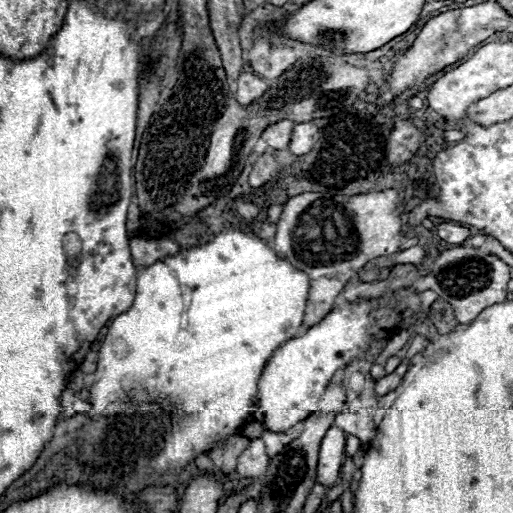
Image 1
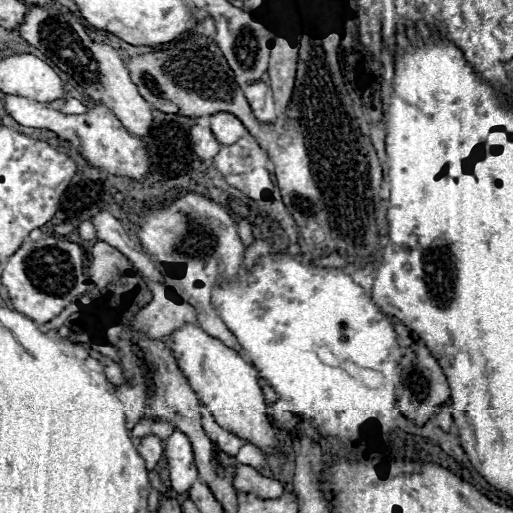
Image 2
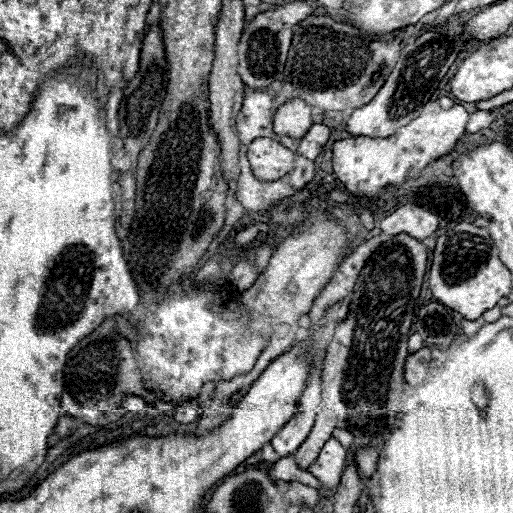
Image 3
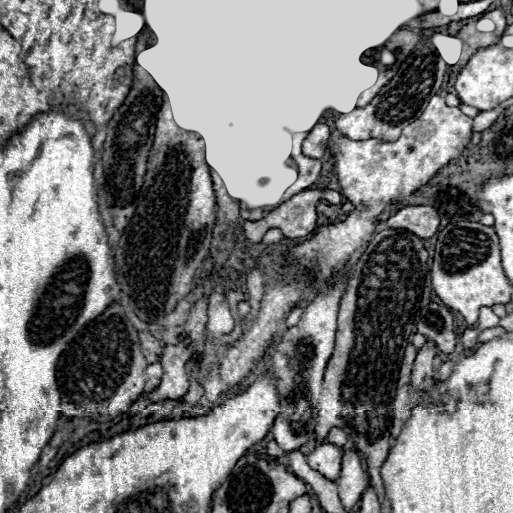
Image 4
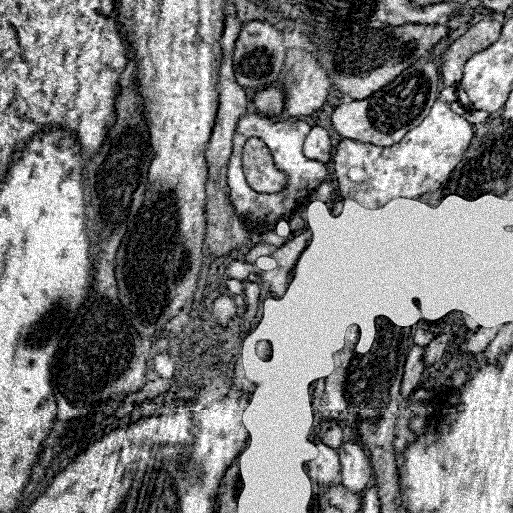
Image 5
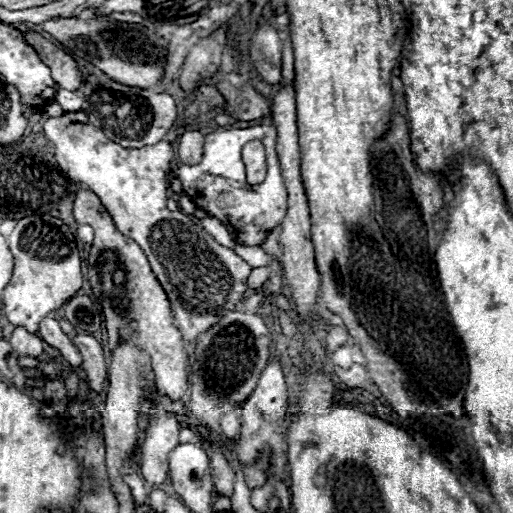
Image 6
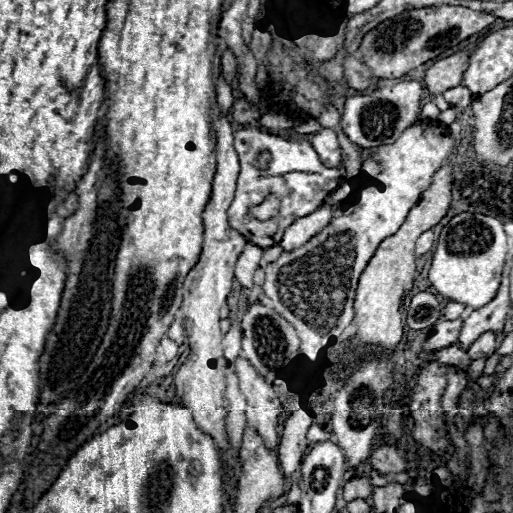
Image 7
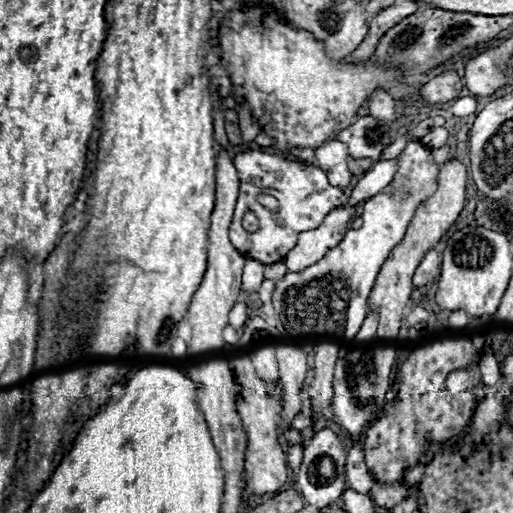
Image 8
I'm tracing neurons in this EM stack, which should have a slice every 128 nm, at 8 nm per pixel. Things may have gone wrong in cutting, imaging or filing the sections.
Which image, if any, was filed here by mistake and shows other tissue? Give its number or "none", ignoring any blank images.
none

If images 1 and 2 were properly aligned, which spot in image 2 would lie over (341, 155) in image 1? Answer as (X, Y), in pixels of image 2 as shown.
(171, 155)

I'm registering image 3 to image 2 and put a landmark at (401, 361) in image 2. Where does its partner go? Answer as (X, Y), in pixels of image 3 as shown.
(111, 361)

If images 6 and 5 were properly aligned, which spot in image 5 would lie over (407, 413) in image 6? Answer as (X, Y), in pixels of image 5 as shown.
(105, 413)

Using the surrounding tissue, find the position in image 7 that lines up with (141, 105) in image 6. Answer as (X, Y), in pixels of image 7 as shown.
(371, 105)

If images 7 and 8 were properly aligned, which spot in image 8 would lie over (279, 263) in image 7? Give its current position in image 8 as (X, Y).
(282, 283)

